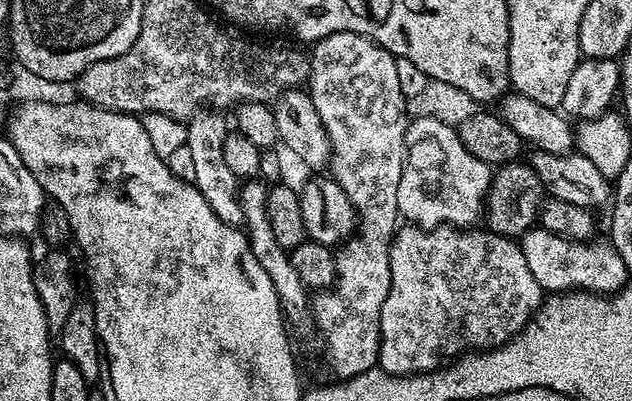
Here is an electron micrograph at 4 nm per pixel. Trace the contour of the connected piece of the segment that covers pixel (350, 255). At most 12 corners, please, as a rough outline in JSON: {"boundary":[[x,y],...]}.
{"boundary":[[330,34],[309,93],[358,214],[309,302],[336,379],[376,369],[407,157],[395,55]]}

